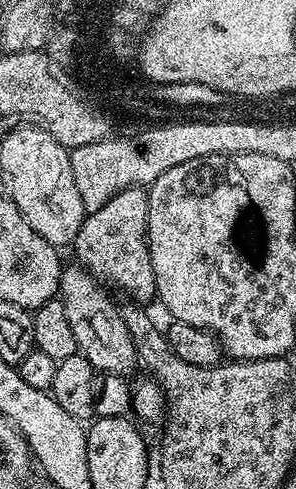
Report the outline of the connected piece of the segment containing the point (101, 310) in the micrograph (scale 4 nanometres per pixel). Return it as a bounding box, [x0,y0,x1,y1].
[59,262,137,377]

